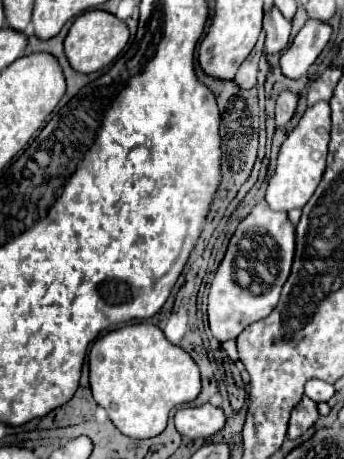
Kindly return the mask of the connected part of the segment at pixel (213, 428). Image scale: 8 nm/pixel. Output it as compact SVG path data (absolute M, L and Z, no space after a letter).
M211 403L201 407L185 407L175 413L175 427L187 439L209 439L225 425L225 413Z

